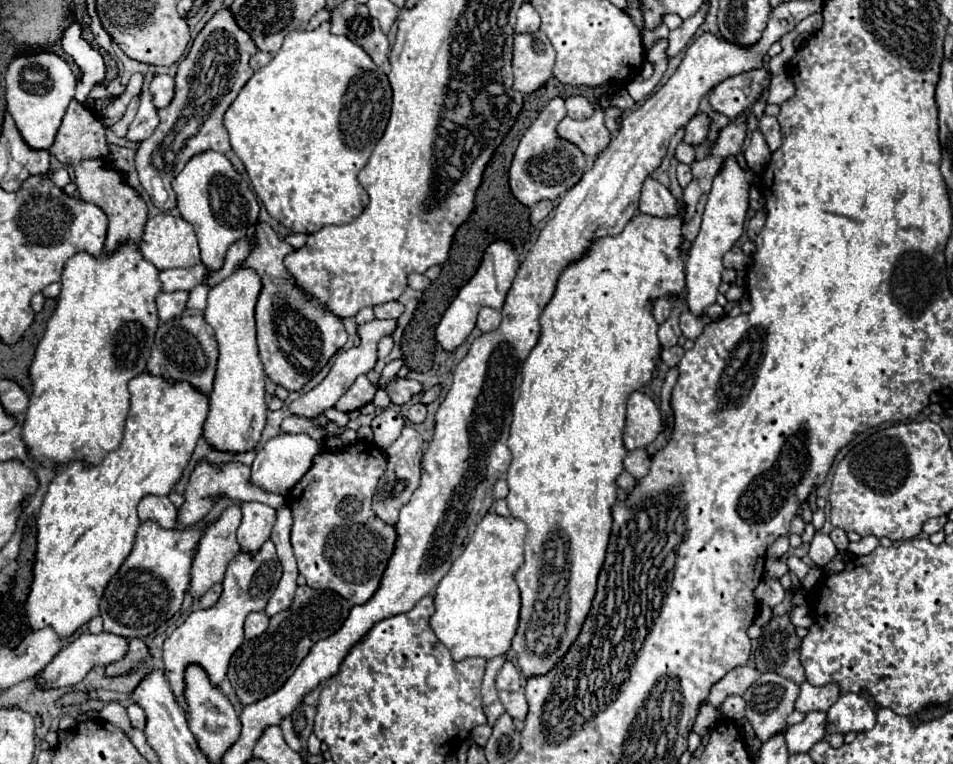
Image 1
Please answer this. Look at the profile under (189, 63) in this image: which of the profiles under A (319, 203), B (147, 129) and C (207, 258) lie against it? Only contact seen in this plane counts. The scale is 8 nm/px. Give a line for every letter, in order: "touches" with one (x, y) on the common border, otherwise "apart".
A: touches (225, 127)
B: touches (155, 129)
C: touches (194, 156)

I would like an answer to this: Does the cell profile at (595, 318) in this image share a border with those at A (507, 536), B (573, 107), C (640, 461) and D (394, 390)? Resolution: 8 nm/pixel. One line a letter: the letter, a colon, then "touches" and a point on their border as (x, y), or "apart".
A: touches (515, 580)
B: apart
C: touches (624, 460)
D: apart

